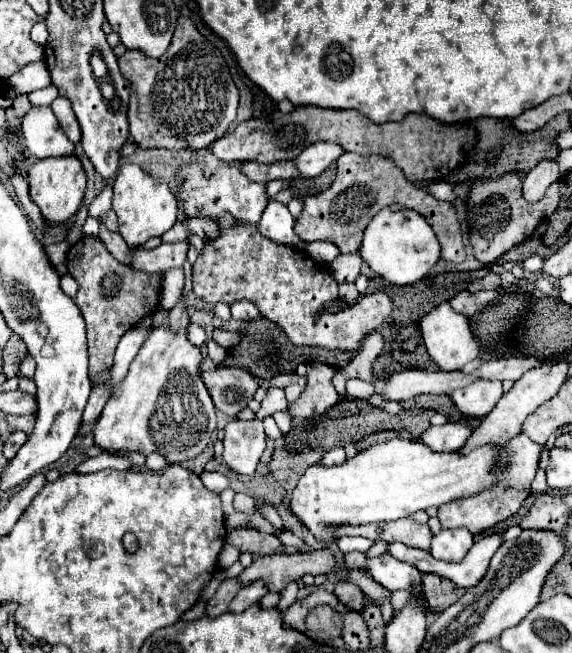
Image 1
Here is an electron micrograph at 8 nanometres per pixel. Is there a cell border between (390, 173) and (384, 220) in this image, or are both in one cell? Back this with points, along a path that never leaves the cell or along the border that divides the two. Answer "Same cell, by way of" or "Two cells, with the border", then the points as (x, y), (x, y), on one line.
Two cells, with the border (359, 252), (364, 232), (372, 218), (380, 210), (391, 206), (415, 210), (418, 214), (424, 216), (426, 222), (432, 226), (437, 236)

